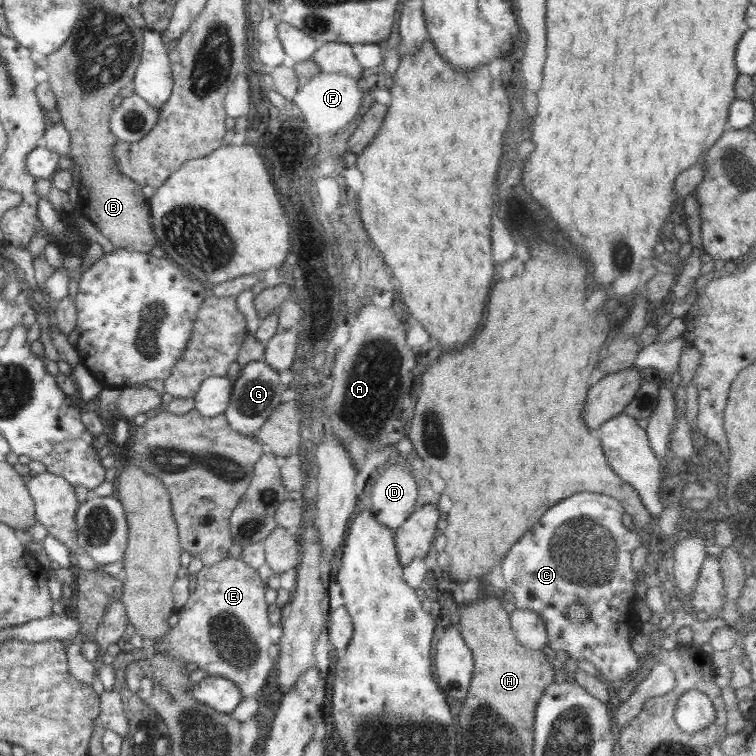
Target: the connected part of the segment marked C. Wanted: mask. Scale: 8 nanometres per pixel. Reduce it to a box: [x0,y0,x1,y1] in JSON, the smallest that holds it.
[499,492,642,685]

